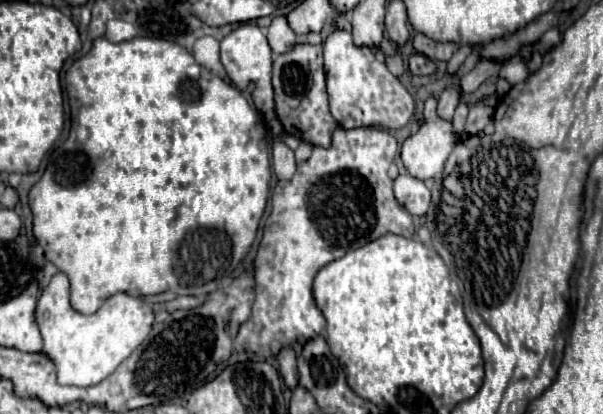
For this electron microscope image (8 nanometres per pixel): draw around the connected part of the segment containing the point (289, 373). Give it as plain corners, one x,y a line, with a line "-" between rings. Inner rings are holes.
283,348
279,352
279,372
285,380
285,384
293,390
297,386
299,374
297,374
297,362
295,362
295,352
291,348

